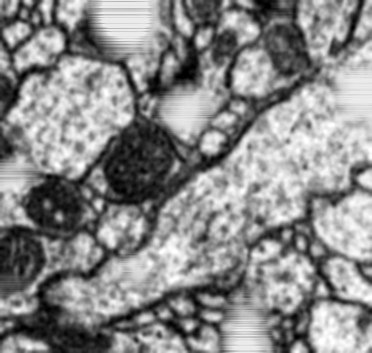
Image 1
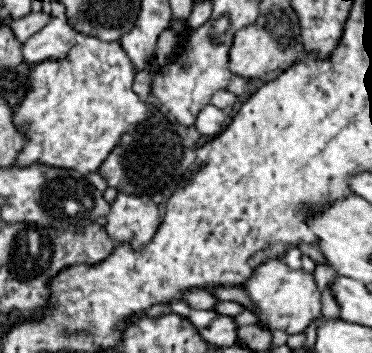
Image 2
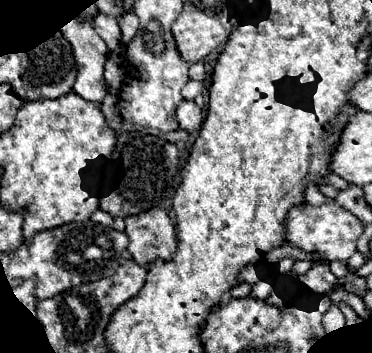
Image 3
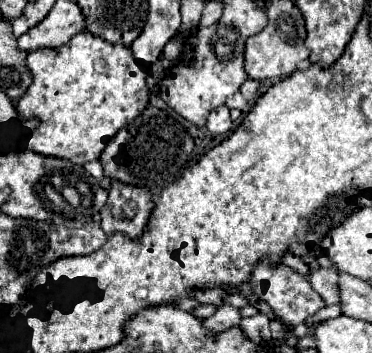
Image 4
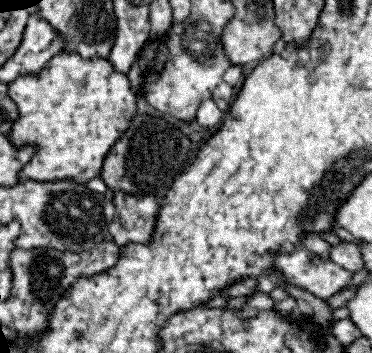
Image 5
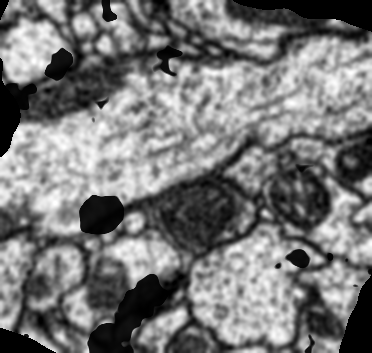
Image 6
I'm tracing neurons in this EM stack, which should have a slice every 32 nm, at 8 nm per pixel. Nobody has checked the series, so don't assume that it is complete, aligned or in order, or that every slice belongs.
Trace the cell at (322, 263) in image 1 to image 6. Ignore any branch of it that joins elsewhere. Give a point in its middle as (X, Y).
(52, 0)

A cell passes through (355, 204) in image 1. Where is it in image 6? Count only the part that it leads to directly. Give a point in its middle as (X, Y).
(30, 48)

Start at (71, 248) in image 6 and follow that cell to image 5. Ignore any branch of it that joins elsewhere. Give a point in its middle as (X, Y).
(248, 37)

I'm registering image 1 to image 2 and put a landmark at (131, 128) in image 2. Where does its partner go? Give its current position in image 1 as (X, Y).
(121, 135)

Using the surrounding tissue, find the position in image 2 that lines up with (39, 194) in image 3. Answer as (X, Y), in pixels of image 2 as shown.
(56, 127)

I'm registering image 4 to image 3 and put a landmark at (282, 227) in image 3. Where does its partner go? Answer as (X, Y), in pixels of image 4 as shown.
(246, 267)

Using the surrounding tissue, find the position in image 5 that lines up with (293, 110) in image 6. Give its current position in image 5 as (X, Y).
(126, 288)

